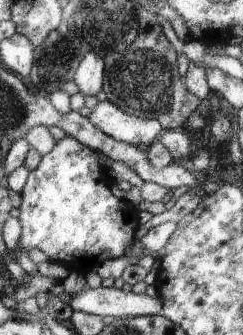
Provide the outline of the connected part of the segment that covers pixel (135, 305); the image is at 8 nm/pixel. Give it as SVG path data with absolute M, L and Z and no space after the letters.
M110 282L91 288L82 295L72 295L70 306L73 310L96 316L111 315L113 319L157 315L162 301L160 297L137 294L115 288Z

